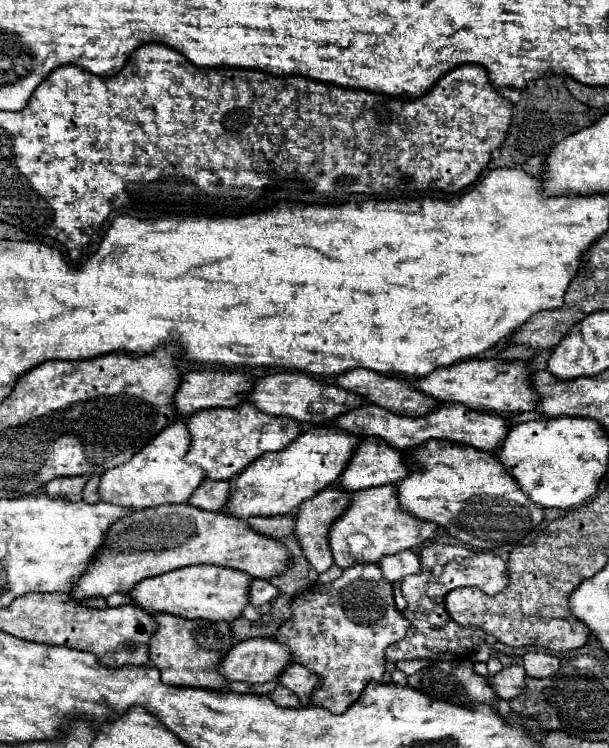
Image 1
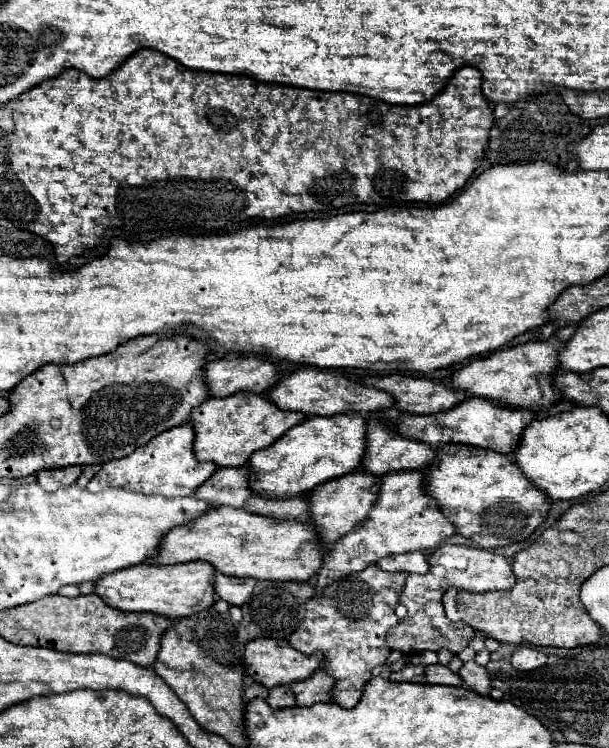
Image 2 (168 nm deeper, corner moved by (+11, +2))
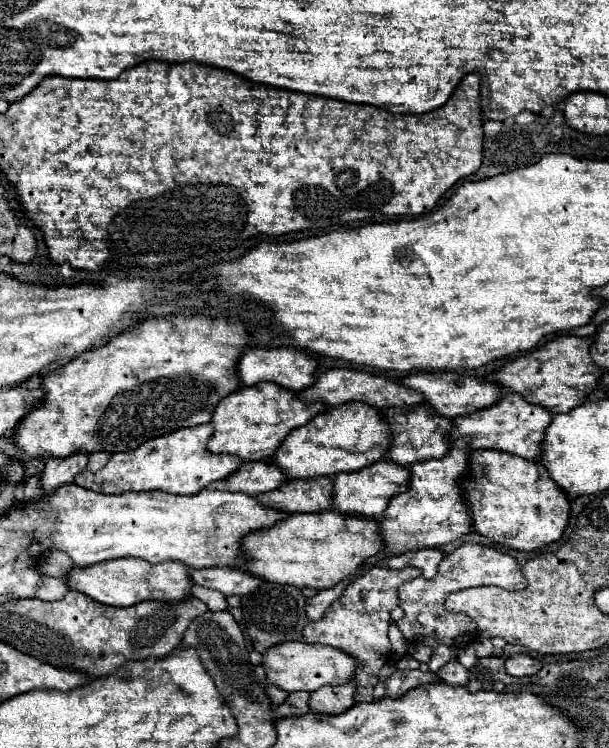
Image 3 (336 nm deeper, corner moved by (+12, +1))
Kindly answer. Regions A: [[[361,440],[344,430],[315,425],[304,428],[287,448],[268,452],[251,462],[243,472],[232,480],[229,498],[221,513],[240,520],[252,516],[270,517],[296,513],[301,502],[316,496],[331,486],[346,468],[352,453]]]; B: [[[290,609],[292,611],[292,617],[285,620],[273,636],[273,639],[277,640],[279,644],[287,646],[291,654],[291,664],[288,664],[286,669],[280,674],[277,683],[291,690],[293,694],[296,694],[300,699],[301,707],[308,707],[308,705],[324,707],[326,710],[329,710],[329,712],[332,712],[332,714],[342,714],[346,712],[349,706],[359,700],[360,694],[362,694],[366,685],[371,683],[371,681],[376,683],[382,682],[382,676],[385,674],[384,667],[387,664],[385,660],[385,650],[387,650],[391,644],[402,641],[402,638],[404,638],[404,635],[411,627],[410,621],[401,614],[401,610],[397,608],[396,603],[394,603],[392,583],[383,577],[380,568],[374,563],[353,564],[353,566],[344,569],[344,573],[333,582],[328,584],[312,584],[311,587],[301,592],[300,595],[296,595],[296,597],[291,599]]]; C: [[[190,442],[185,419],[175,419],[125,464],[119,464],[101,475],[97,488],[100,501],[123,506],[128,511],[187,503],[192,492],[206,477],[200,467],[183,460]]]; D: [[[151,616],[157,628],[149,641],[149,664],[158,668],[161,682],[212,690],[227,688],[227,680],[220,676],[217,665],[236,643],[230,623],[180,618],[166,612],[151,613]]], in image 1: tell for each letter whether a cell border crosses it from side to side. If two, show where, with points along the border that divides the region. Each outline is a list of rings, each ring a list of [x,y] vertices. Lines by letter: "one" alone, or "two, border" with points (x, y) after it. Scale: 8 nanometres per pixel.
A: one
B: two, border (291, 662), (300, 663), (318, 676), (317, 685), (309, 697), (309, 704)
C: one
D: one

